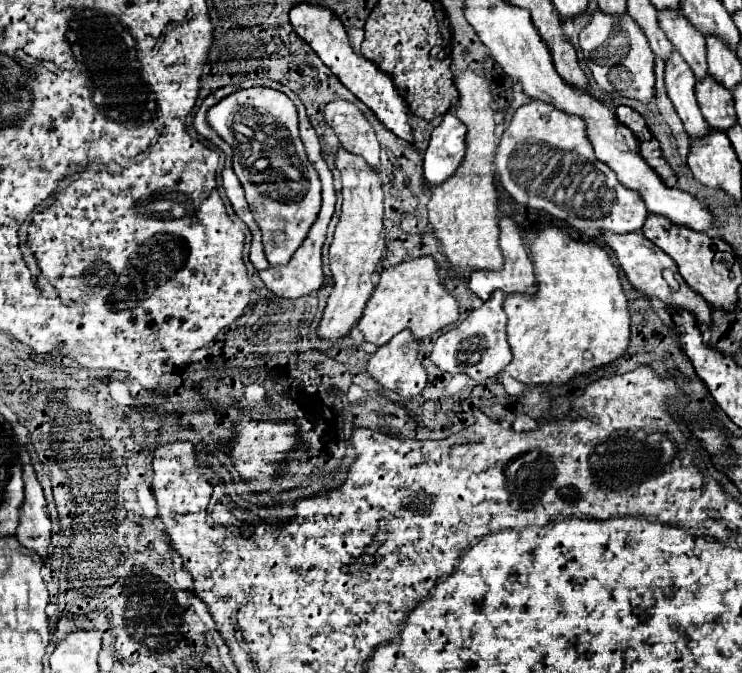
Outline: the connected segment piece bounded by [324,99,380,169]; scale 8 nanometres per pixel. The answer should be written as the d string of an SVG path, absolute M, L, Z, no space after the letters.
M336 99L326 105L324 115L326 123L338 135L342 147L354 155L364 157L372 169L378 169L380 165L378 139L374 135L372 125L358 111L358 107L344 99Z

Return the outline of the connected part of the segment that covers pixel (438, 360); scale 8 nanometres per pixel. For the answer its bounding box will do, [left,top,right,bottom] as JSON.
[430,291,512,381]

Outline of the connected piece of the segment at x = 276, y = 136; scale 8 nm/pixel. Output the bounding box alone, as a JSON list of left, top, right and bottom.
[208,87,322,265]

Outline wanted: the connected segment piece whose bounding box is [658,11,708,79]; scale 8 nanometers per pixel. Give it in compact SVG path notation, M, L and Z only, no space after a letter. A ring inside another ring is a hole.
M660 11L658 13L660 27L672 41L674 49L680 51L684 61L694 71L696 79L702 79L708 71L706 67L706 43L702 31L692 27L688 19L684 19L682 11Z

